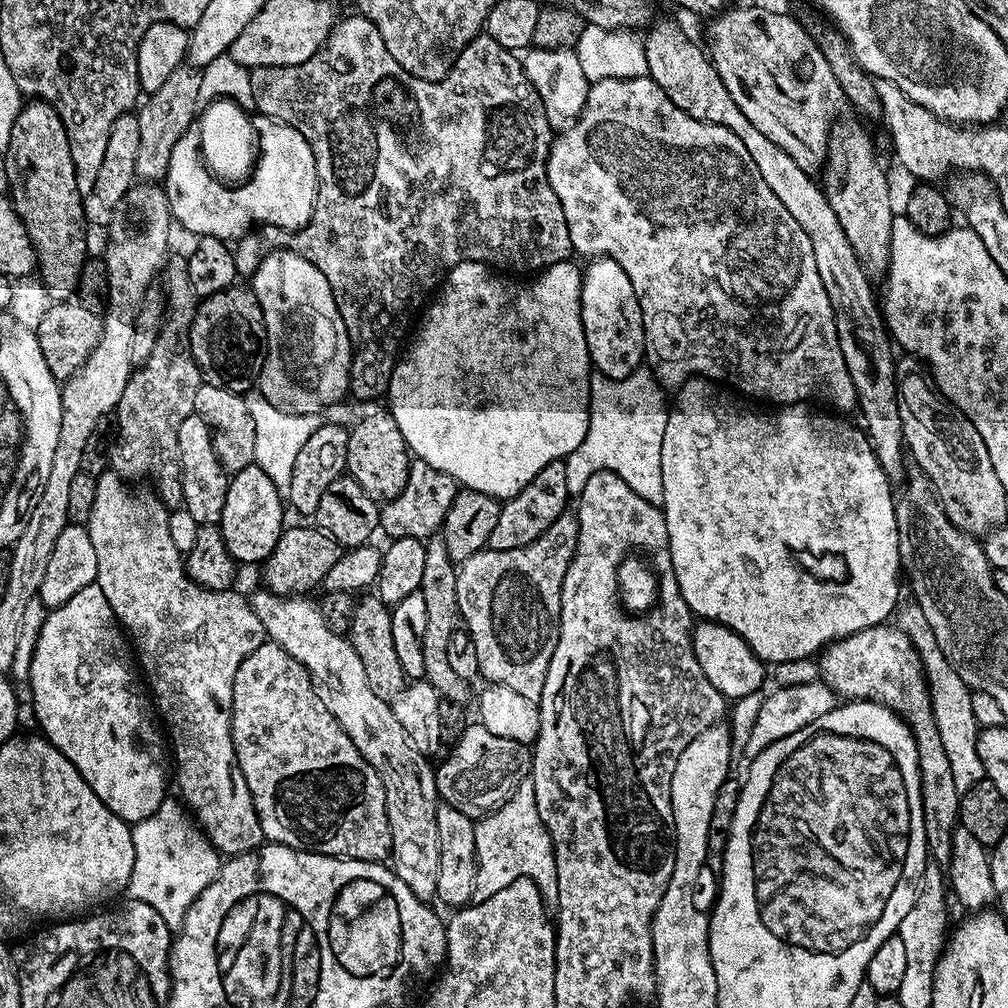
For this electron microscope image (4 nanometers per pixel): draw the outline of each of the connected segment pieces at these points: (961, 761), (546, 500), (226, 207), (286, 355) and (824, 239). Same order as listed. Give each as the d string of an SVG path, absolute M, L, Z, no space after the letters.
M915 602L899 605L894 616L894 624L909 636L920 656L924 675L927 677L927 685L931 689L933 716L937 720L938 734L941 735L942 744L946 748L946 755L950 760L954 783L960 794L969 792L975 784L981 783L985 779L984 763L982 758L978 758L976 749L978 725L974 709L971 706L970 689L946 662L946 658L930 630L930 622L926 622L926 614L922 614L922 610Z
M555 460L542 466L542 470L538 470L538 474L534 474L534 478L530 478L530 482L526 482L526 486L522 486L522 490L518 490L518 494L514 494L510 499L501 503L498 523L490 534L488 548L494 552L518 550L522 546L534 542L534 538L542 535L565 512L569 507L568 503L570 503L570 497L566 486L564 460Z
M259 114L253 115L252 121L254 127L250 134L254 151L239 178L227 180L217 175L217 171L198 146L198 131L189 130L178 138L170 154L170 164L162 187L173 221L177 225L181 224L186 231L193 232L193 237L213 236L225 242L236 242L251 224L269 224L270 227L282 228L281 230L299 230L312 220L312 211L316 205L316 163L311 146L300 131L288 124L281 124Z
M277 250L269 256L265 255L261 259L256 268L256 272L250 277L250 287L254 295L258 298L260 308L264 311L264 339L266 341L266 351L264 354L264 369L260 372L258 381L259 395L265 396L274 406L285 409L290 412L298 412L301 414L320 414L323 408L328 408L331 404L336 404L345 395L349 395L350 389L350 370L352 369L352 353L354 351L354 341L348 335L348 328L344 325L342 314L338 310L338 306L334 302L334 294L330 290L330 282L326 282L326 274L322 274L322 270L318 270L318 266L314 266L300 257L297 253L287 250Z
M658 20L647 29L648 37L645 35L642 40L648 63L647 75L668 95L670 102L678 106L678 110L690 114L690 118L717 124L734 133L742 146L746 146L750 158L754 158L754 166L758 166L758 174L762 174L766 186L770 186L770 190L778 194L778 202L782 202L782 206L794 214L794 222L806 230L806 238L810 238L810 246L814 246L818 278L822 278L822 286L826 286L826 298L830 298L830 306L834 310L838 346L854 382L858 412L864 415L862 427L889 480L903 481L906 476L906 445L898 399L898 364L895 359L892 361L894 344L877 295L875 298L872 294L872 282L857 259L856 251L850 246L838 216L834 214L817 181L815 184L811 180L813 177L804 172L802 166L798 166L798 162L794 162L794 158L782 150L782 146L770 142L770 138L766 138L766 134L762 134L762 130L755 128L750 118L738 110L734 98L730 98L730 90L722 86L722 78L718 78L718 70L714 70L705 49L701 45L699 48L674 21Z

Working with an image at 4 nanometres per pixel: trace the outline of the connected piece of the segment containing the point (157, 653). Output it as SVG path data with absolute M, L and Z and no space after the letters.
M111 470L96 477L94 506L86 525L90 542L94 542L94 554L98 554L96 583L102 594L106 594L106 602L110 602L123 631L130 637L135 655L136 652L140 655L139 667L142 672L144 667L151 699L170 737L171 751L172 748L176 751L176 780L180 783L179 795L183 803L194 813L195 823L217 852L228 858L255 852L265 843L264 831L234 754L232 683L238 666L242 666L244 659L258 650L258 646L265 644L264 627L258 614L254 614L247 595L239 596L236 590L211 592L188 577L185 557L178 546L174 546L174 538L170 538L169 509L165 501L156 494L131 496L128 488L119 474Z

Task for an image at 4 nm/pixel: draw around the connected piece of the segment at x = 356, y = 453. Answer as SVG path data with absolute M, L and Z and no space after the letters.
M391 411L372 412L369 416L364 416L356 425L351 425L348 434L348 449L346 450L347 475L352 476L374 498L377 502L387 502L400 493L404 485L404 479L408 477L408 465L410 463L410 453L408 443L402 438L402 430L398 430L398 422L394 422Z

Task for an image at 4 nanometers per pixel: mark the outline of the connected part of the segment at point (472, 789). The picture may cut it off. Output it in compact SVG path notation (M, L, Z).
M479 722L464 731L459 742L451 745L448 757L435 769L436 791L445 804L479 818L506 803L523 780L529 779L532 754L527 744L490 734Z

